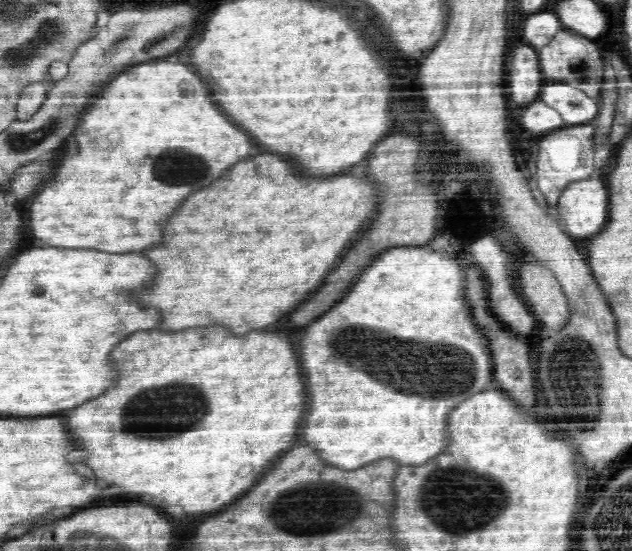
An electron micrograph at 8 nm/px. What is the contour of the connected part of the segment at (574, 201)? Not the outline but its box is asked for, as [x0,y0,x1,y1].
[556,177,609,238]

